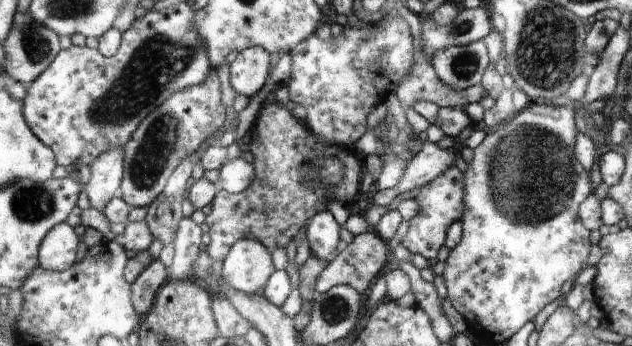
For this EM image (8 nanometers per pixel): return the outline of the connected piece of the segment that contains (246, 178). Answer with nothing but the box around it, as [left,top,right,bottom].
[217,157,256,193]

